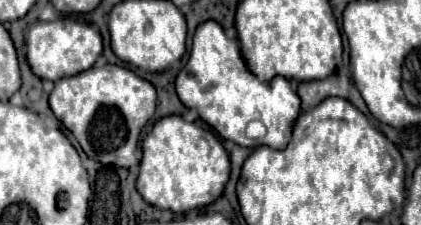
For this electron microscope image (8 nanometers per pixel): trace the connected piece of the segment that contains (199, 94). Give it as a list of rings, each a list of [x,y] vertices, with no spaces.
[[[205,21],[197,27],[189,61],[179,71],[175,87],[185,107],[197,109],[199,117],[223,139],[241,147],[287,147],[291,141],[291,127],[301,113],[301,101],[291,83],[283,77],[275,77],[265,83],[257,81],[257,77],[247,71],[237,41],[227,39],[223,27],[215,21]]]

